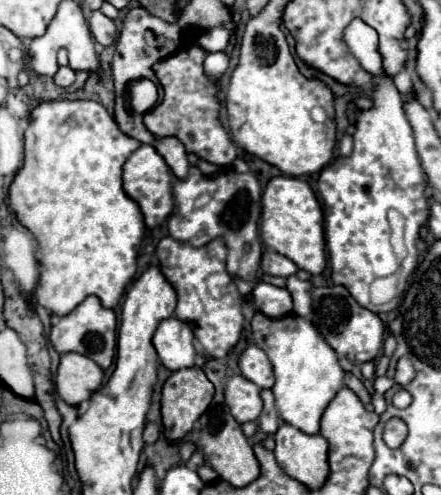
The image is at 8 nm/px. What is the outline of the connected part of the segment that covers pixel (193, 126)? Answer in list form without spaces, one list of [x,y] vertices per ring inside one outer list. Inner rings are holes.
[[[185,30],[183,34],[185,36],[183,36],[183,44],[181,44],[179,52],[175,52],[173,56],[169,56],[153,66],[155,74],[163,86],[163,104],[145,114],[145,118],[143,118],[145,126],[157,138],[177,136],[185,144],[187,152],[193,152],[211,164],[229,166],[237,158],[237,154],[235,154],[235,144],[231,142],[227,130],[217,120],[219,102],[215,100],[215,94],[219,90],[219,82],[215,82],[215,84],[209,82],[203,72],[203,58],[207,52],[195,44],[195,32]]]

